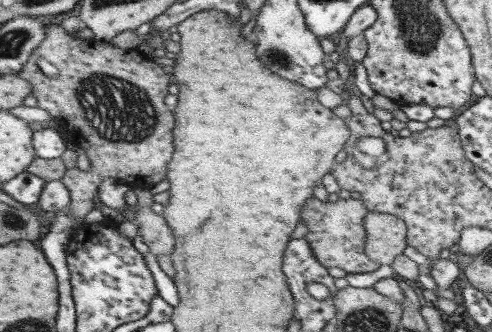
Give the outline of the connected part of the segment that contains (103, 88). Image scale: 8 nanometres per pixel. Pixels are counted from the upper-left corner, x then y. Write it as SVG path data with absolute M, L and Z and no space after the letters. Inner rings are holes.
M50 24L46 30L48 37L38 45L32 58L18 74L32 82L32 95L37 98L37 106L63 123L76 145L82 147L90 158L90 171L82 171L76 166L66 169L66 175L60 179L70 189L69 215L83 220L95 208L104 178L118 178L148 189L154 183L167 179L170 173L168 166L176 155L175 112L166 104L166 97L170 93L168 85L173 75L164 73L163 66L154 63L140 49L125 50L124 47L114 47L112 43L94 38L74 38L61 24Z

